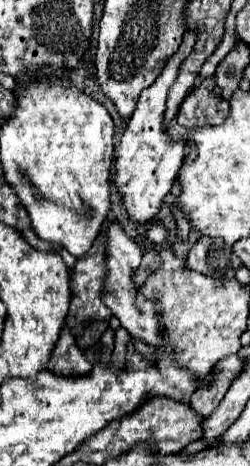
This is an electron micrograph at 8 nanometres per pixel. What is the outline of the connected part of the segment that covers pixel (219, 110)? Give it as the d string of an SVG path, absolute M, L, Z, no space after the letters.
M215 75L204 78L201 84L193 89L188 98L182 102L180 112L176 116L176 122L180 126L192 128L192 126L220 125L228 117L230 105L215 96Z

